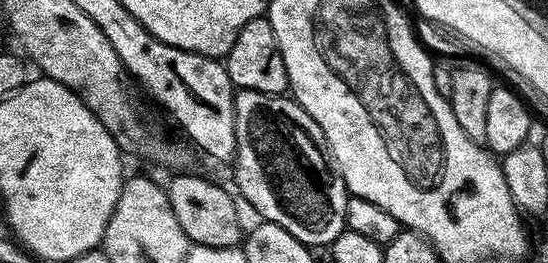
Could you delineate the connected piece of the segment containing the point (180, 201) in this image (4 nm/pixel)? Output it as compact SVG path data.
M178 175L168 183L168 194L172 213L176 213L176 221L180 221L180 229L184 229L191 244L199 247L238 247L243 242L244 227L242 231L242 219L234 204L235 196L230 196L220 184L201 179L198 175Z

